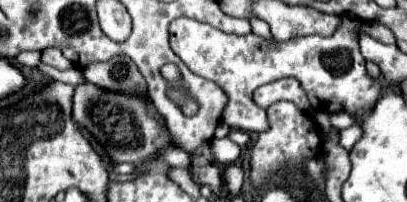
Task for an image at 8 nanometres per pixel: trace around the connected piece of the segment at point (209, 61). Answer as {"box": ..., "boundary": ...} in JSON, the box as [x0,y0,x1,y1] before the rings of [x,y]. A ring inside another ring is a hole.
{"box":[170,17,380,133],"boundary":[[[180,17],[170,25],[170,47],[192,73],[214,81],[226,93],[228,103],[222,111],[222,121],[228,123],[228,127],[260,133],[269,127],[267,113],[254,103],[252,93],[256,87],[282,77],[298,79],[316,111],[362,115],[372,109],[380,95],[380,81],[366,75],[366,61],[360,55],[356,37],[358,25],[358,19],[342,17],[342,25],[332,37],[300,37],[280,43],[274,39],[260,39],[254,33],[224,33],[196,19]]]}

